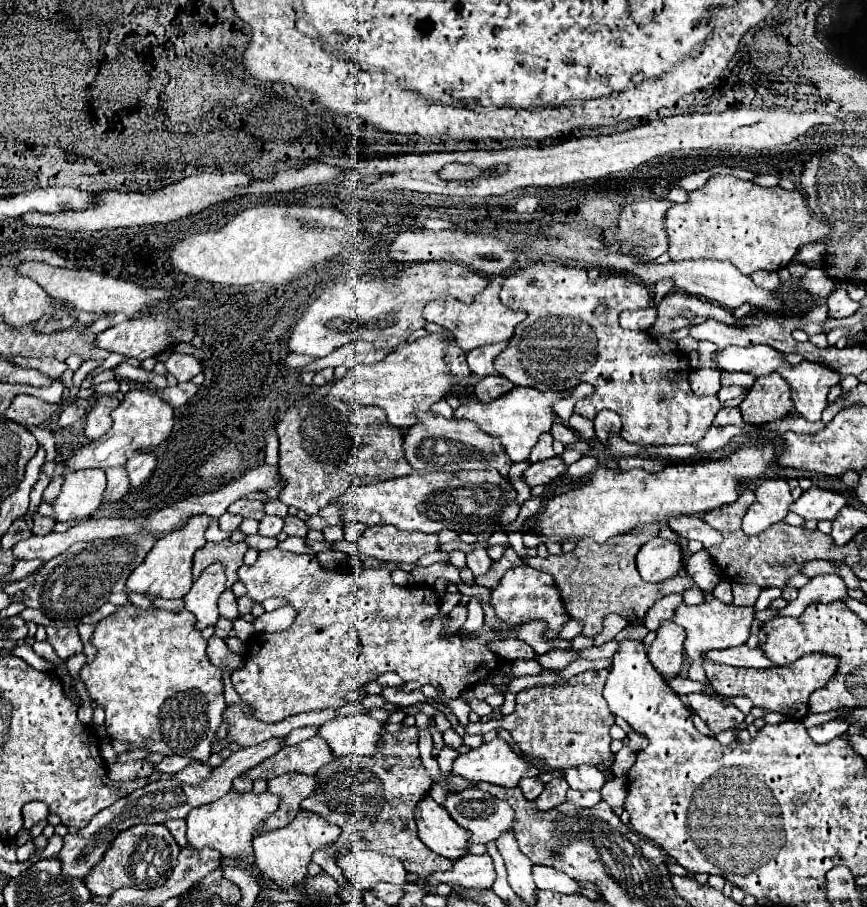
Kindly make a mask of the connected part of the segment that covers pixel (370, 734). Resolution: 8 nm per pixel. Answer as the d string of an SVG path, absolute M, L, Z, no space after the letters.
M338 715L318 729L334 755L372 755L382 733L382 723L368 715Z

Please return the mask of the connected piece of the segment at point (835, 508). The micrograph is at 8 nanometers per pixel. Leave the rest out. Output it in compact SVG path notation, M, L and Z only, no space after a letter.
M812 487L806 493L802 493L802 497L798 501L792 503L790 511L798 513L804 519L834 521L844 505L846 505L846 497L842 493Z

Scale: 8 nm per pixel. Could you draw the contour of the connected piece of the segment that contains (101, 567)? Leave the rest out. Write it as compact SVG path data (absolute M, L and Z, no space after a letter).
M126 535L116 539L94 539L88 543L72 545L64 555L50 559L36 571L34 585L10 597L10 603L24 603L26 607L40 609L46 617L58 621L80 619L100 609L112 593L124 591L124 583L134 567L146 557L158 537Z

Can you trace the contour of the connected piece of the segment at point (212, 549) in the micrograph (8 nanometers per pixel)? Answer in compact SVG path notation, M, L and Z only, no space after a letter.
M220 541L220 543L206 543L202 549L196 551L194 555L194 567L192 573L198 577L208 565L212 563L222 563L224 569L230 571L230 585L238 581L238 569L244 565L244 553L248 545L244 541L232 543L232 541Z

